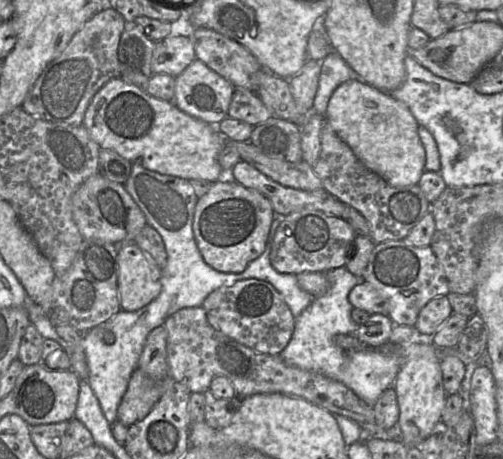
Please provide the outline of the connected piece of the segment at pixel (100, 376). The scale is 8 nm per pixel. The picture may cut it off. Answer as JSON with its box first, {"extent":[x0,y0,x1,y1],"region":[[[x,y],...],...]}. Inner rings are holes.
{"extent":[83,163,314,421],"region":[[[132,163],[131,174],[124,184],[135,203],[146,217],[147,224],[161,236],[167,253],[167,263],[162,269],[160,294],[145,307],[127,312],[120,310],[106,322],[83,332],[83,348],[89,368],[86,379],[99,400],[106,419],[117,421],[117,410],[124,396],[128,380],[138,367],[138,360],[143,351],[149,333],[180,309],[201,307],[206,297],[222,286],[232,286],[245,279],[259,279],[270,283],[281,295],[293,316],[298,317],[313,301],[314,297],[301,289],[298,274],[280,273],[270,262],[271,246],[279,224],[286,216],[275,215],[264,252],[250,262],[241,273],[223,273],[211,268],[203,259],[193,234],[193,218],[198,197],[190,182],[186,179],[163,175],[148,170],[139,163]],[[111,331],[115,334],[113,344],[106,344],[104,334]]]}

